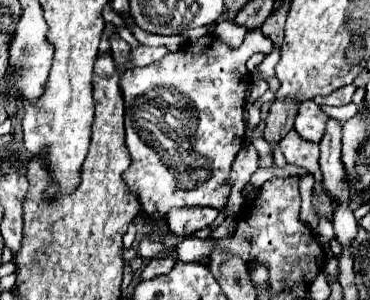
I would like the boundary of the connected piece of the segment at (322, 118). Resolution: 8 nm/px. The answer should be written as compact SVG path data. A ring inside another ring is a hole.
M308 99L308 101L300 103L300 107L298 107L298 113L296 113L296 119L294 119L294 129L304 139L318 143L324 135L326 119L328 119L328 115L314 101Z

